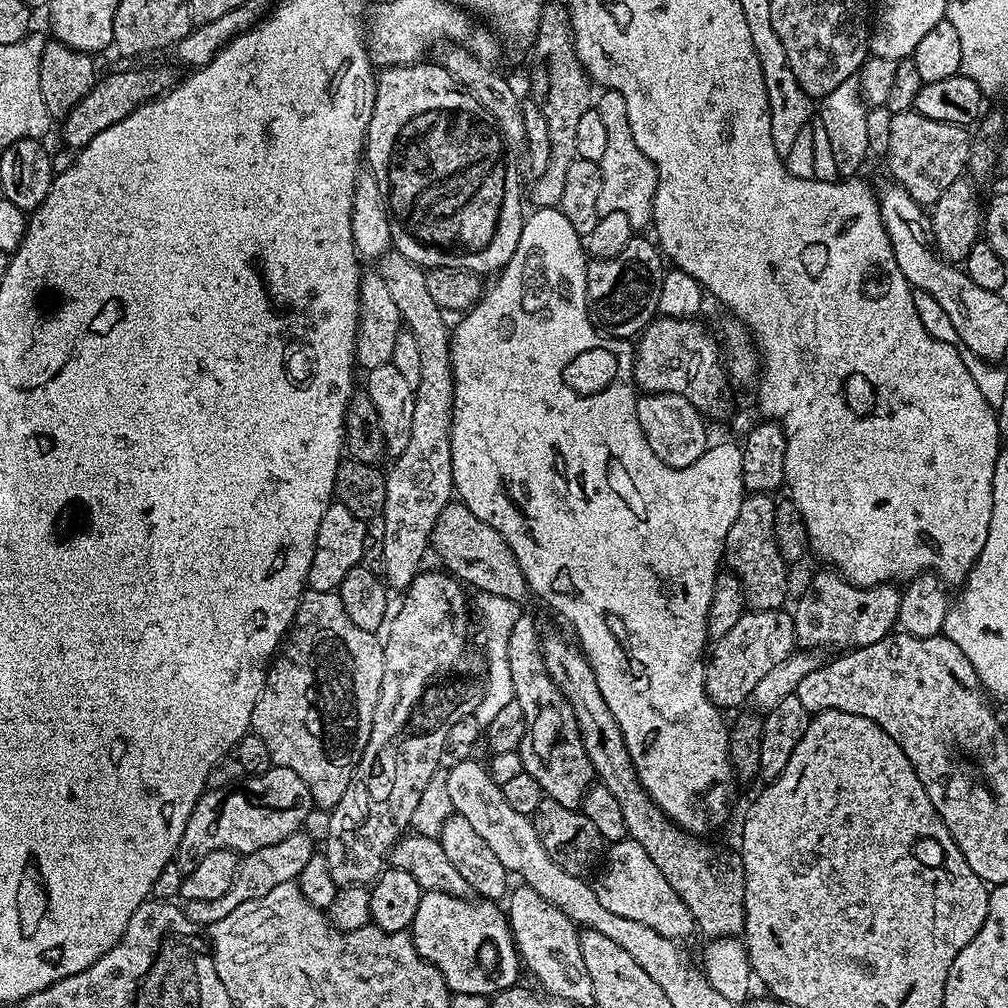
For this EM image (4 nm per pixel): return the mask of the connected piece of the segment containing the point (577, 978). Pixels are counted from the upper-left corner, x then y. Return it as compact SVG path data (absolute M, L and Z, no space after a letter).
M527 886L519 887L513 887L507 897L506 915L523 967L532 971L533 978L550 995L557 996L568 1004L591 1005L590 973L586 971L586 962L582 962L580 949L581 929L558 906L546 902L538 890Z

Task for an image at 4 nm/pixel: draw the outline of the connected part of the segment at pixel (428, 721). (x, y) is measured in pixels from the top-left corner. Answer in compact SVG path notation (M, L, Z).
M421 571L419 576L415 576L415 578L412 579L411 586L403 593L404 601L401 602L400 609L398 609L397 612L395 609L394 615L387 625L386 633L388 632L388 640L386 636L386 639L383 641L384 673L382 674L382 690L378 694L378 706L374 710L374 722L370 730L370 742L366 742L362 758L358 762L358 766L350 778L350 786L346 786L346 794L342 794L340 801L338 801L327 813L328 833L324 836L322 854L328 860L330 874L334 874L334 882L338 886L347 886L350 884L368 886L384 871L386 861L389 859L391 850L396 844L396 841L409 831L411 816L414 814L414 810L417 809L418 802L421 801L423 790L426 789L427 783L430 782L434 774L441 767L439 764L440 759L444 756L444 748L447 749L449 747L449 730L451 730L451 727L454 726L463 715L475 713L476 707L480 704L480 695L482 692L481 685L476 685L472 680L460 680L460 672L464 672L468 668L468 660L464 657L468 652L468 608L470 612L470 596L468 600L467 594L469 595L465 585L447 571Z

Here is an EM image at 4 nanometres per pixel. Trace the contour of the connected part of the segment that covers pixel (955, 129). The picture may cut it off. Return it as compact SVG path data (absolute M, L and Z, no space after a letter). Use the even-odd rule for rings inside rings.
M915 110L891 113L892 121L888 124L888 168L899 187L904 188L922 206L931 206L954 186L956 180L965 175L968 167L968 155L970 154L970 132L965 125L947 124L946 122L934 122L934 118L926 118Z

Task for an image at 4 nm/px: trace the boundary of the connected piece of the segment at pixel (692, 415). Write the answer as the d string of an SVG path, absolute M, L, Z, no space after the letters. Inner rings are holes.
M650 392L637 399L636 409L638 422L650 442L650 450L654 450L662 462L675 468L685 468L698 462L698 458L708 451L710 439L704 429L705 417L685 396L673 392Z

